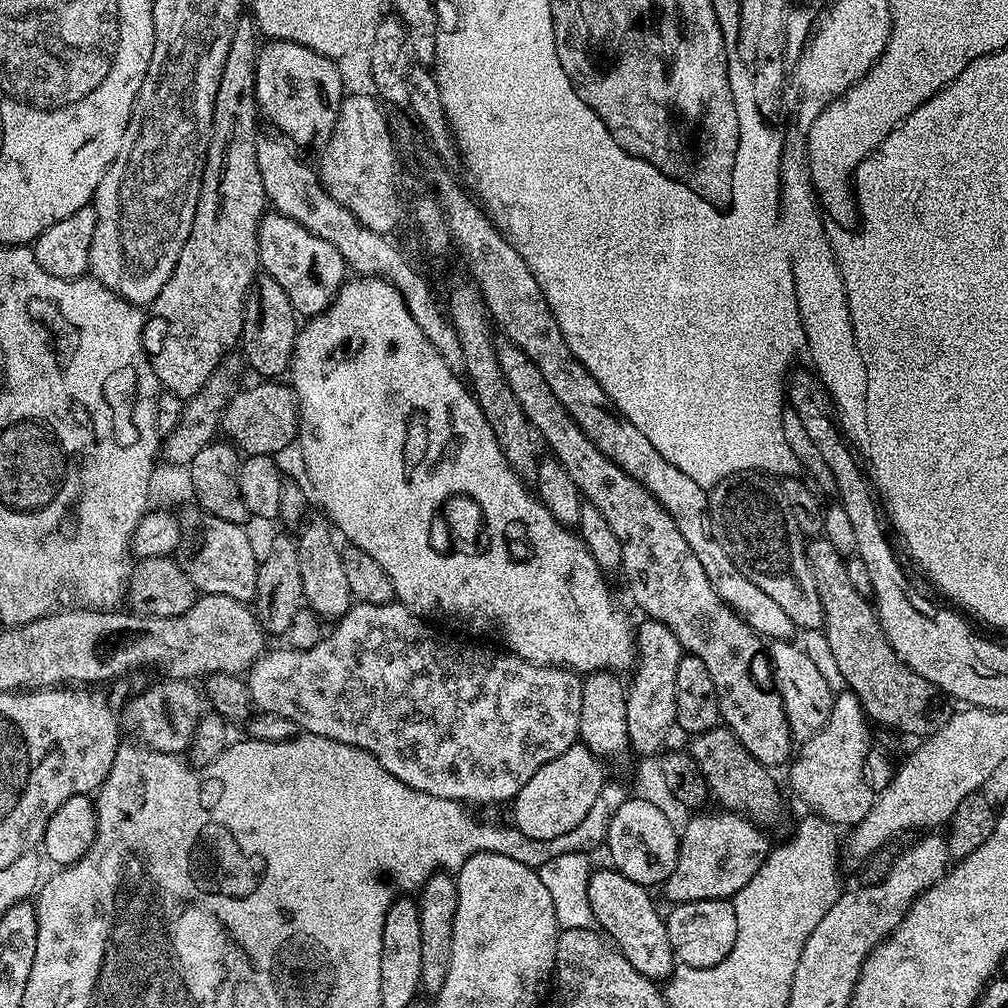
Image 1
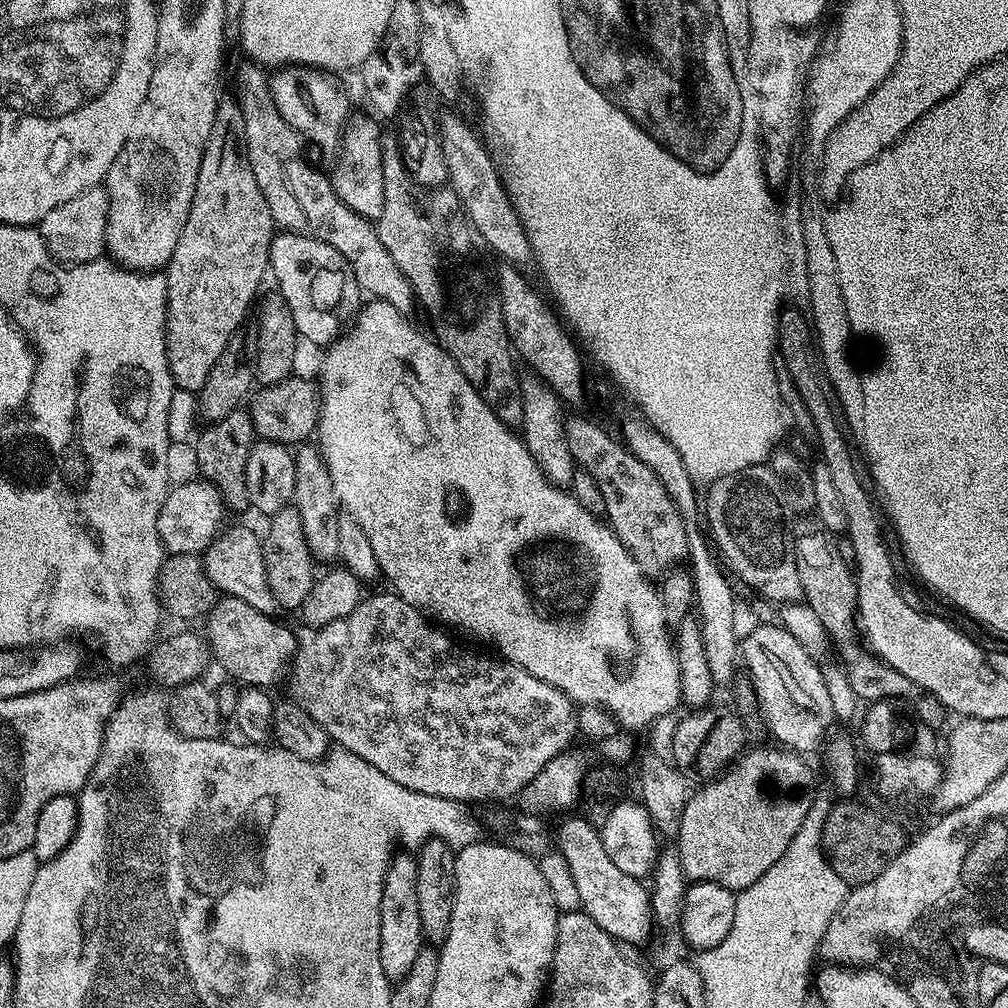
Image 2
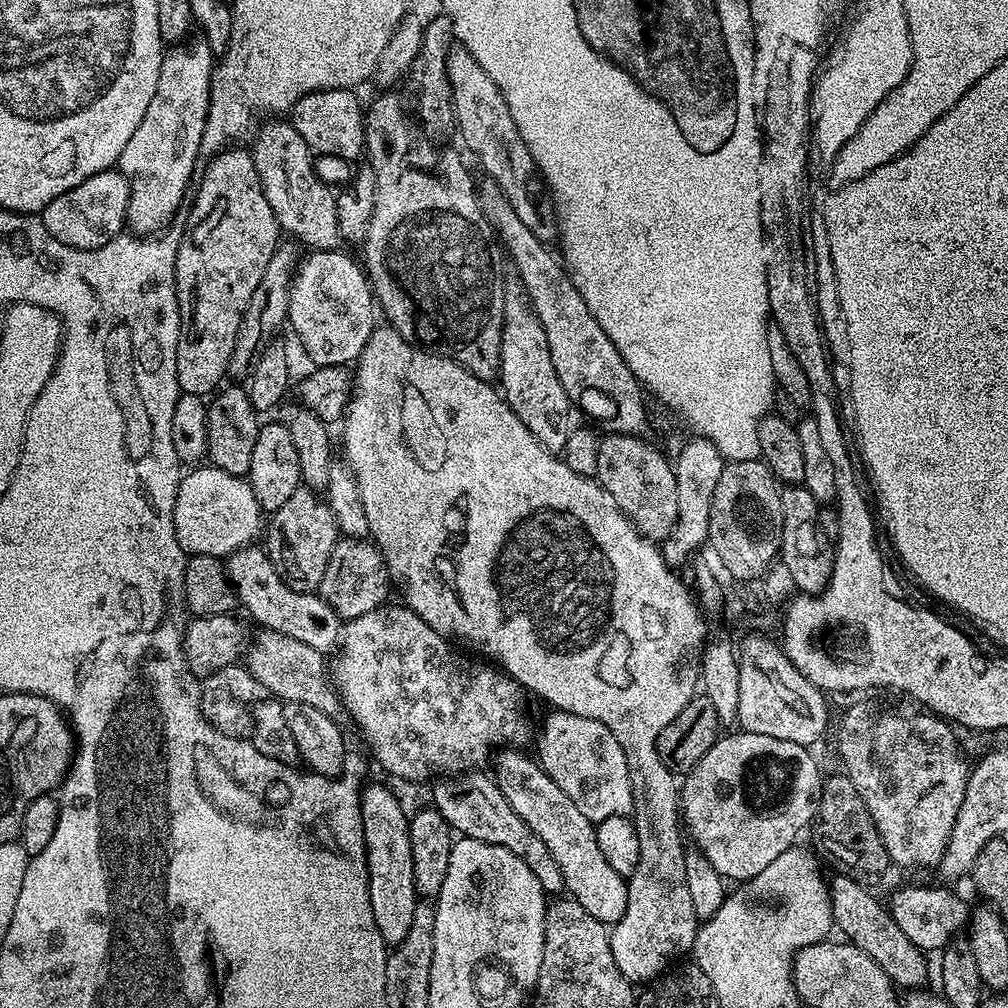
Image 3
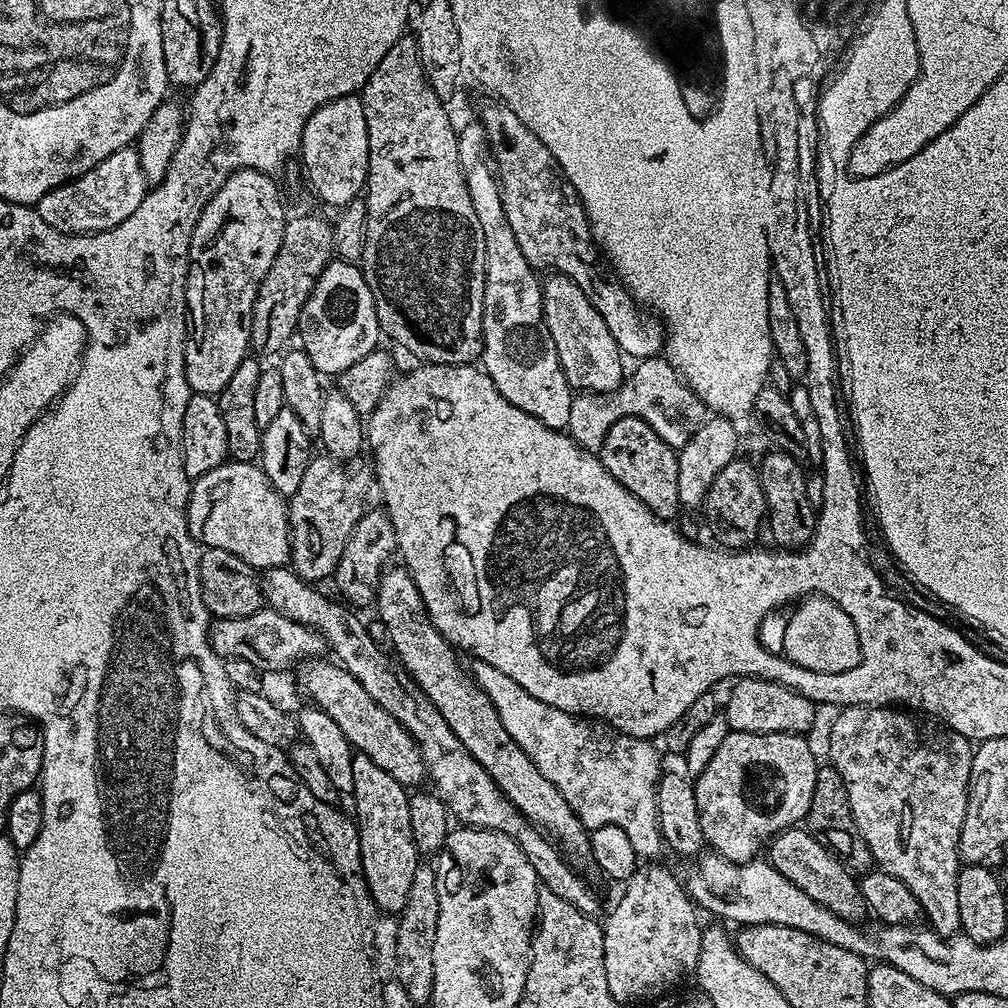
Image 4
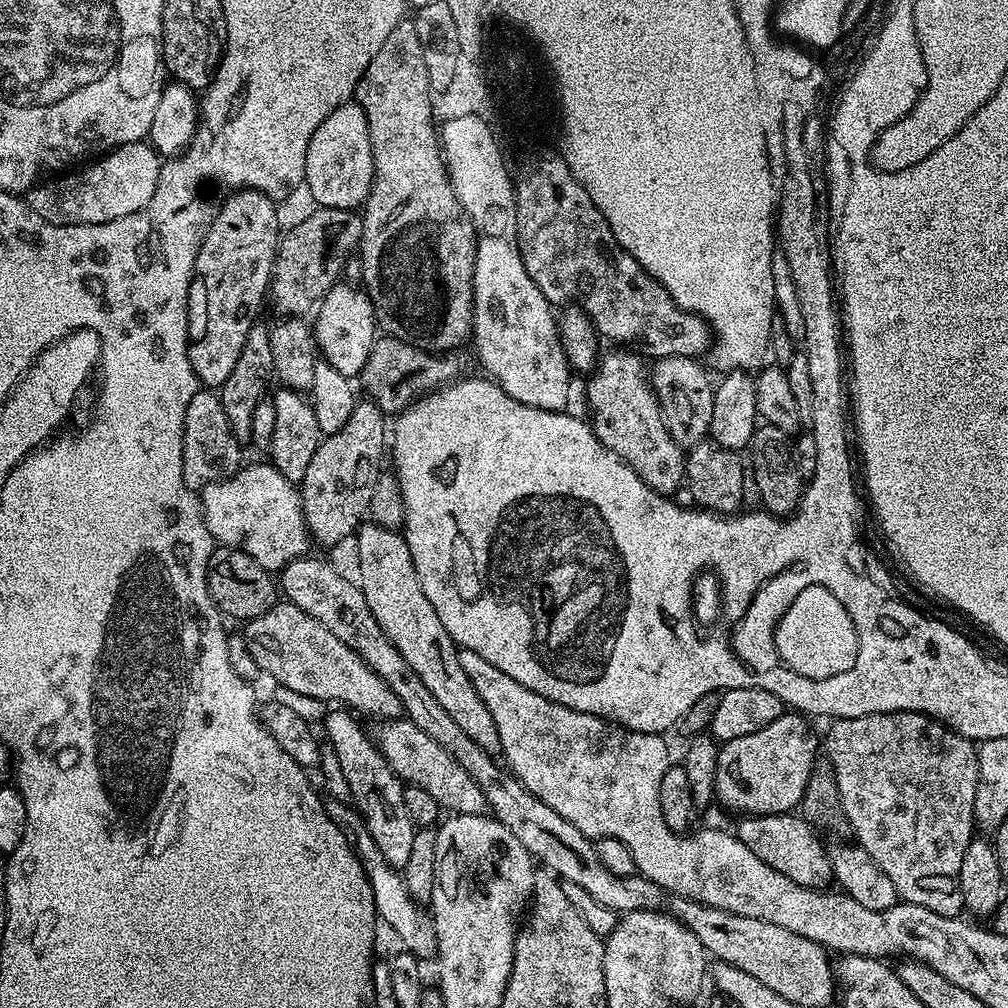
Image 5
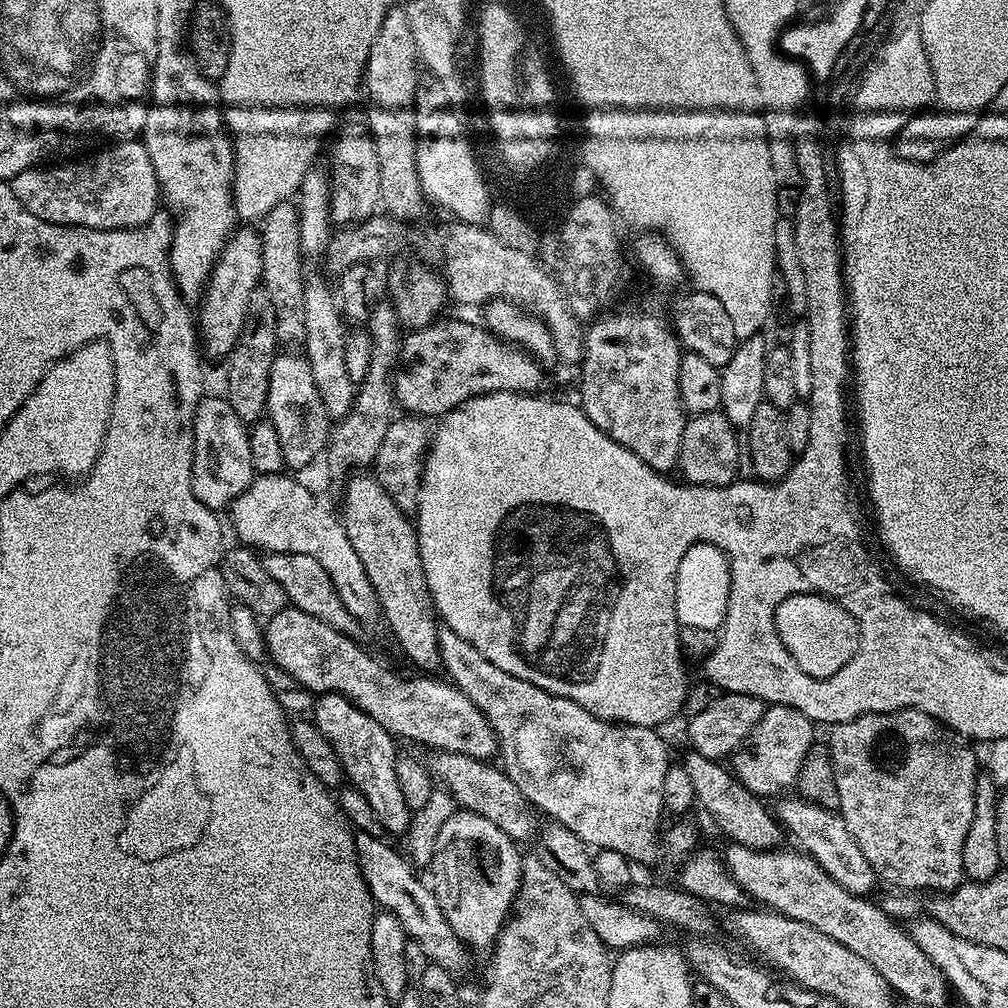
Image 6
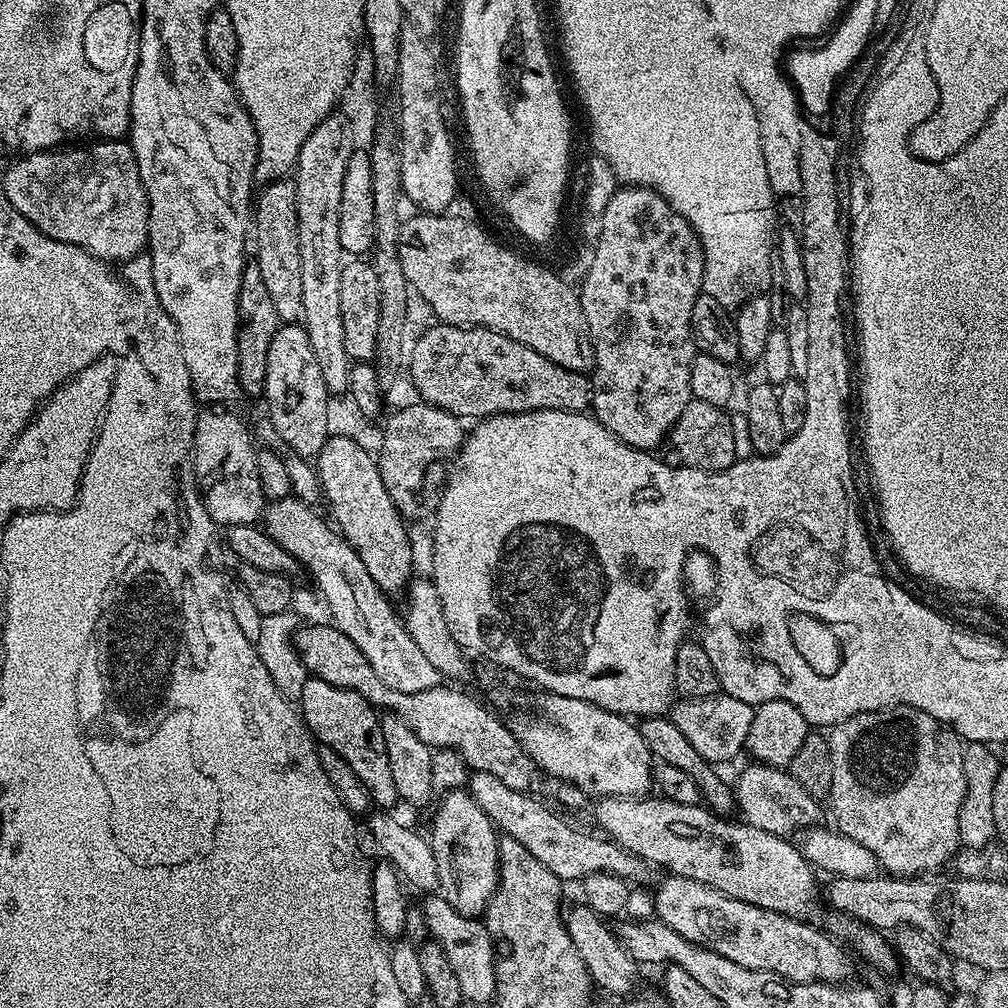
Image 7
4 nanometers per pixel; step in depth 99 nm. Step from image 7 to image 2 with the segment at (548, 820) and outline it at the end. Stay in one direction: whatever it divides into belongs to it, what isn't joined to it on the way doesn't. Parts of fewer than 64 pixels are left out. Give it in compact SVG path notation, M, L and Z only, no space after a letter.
M221 595L216 607L206 617L206 639L215 663L217 660L233 676L229 676L233 681L244 686L268 690L271 689L271 684L276 684L279 680L281 683L293 663L298 639L278 621L279 619L254 610L254 606L246 606L246 602L238 598Z

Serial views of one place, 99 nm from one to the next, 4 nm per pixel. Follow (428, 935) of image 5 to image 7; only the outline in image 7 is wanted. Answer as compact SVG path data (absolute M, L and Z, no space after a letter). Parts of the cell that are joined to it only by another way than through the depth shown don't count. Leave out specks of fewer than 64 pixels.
M428 894L423 897L422 907L425 914L426 926L429 937L442 950L446 950L446 959L454 974L458 974L458 982L462 982L462 994L465 1001L470 1005L491 1005L496 997L496 962L498 959L497 949L494 947L492 935L483 919L474 916L463 916L446 898L439 894Z

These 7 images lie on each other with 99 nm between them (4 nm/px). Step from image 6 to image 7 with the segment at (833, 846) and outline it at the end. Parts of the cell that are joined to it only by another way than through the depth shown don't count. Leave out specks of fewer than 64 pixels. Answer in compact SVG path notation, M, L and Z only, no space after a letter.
M749 763L734 784L734 800L741 810L741 819L755 829L766 830L775 836L785 837L788 832L805 831L815 827L821 820L822 812L817 797L807 793L787 769L770 767L767 764Z

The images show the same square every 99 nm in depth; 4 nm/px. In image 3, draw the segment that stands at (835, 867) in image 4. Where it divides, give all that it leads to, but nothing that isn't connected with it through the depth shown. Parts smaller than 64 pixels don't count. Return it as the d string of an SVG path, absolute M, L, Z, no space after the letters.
M836 874L833 877L828 884L828 893L832 907L832 923L838 932L840 928L841 934L844 935L841 937L847 943L858 946L858 950L862 950L862 954L870 954L870 958L874 958L874 962L878 962L878 966L882 966L882 970L892 979L893 984L904 990L923 989L927 985L924 983L928 980L928 964L924 961L925 953L918 946L914 946L914 942L910 942L910 938L906 938L906 934L902 934L898 922L894 922L891 912L888 911L882 900L880 904L879 898L872 893L872 890L845 876Z

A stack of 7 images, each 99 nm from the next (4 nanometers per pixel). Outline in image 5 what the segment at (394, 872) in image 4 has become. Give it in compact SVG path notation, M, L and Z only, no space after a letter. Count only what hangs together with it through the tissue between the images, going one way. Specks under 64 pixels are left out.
M336 711L340 712L332 712L324 720L323 739L334 750L334 754L338 754L338 766L342 766L346 786L350 786L351 803L365 820L375 845L382 850L386 862L390 862L397 870L403 869L404 863L410 858L410 850L414 850L414 834L418 830L410 814L406 814L405 785L378 750L369 729L367 732L351 711Z

